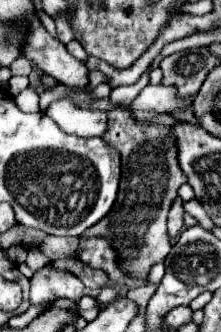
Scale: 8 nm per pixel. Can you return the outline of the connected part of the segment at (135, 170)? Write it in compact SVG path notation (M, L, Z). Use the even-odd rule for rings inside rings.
M111 110L107 114L105 142L121 152L121 186L113 212L101 220L101 224L89 228L85 236L105 236L121 256L121 266L133 276L147 276L149 268L169 254L167 236L167 212L177 196L181 184L187 182L179 160L177 142L171 136L169 126L161 124L137 124L131 110Z

